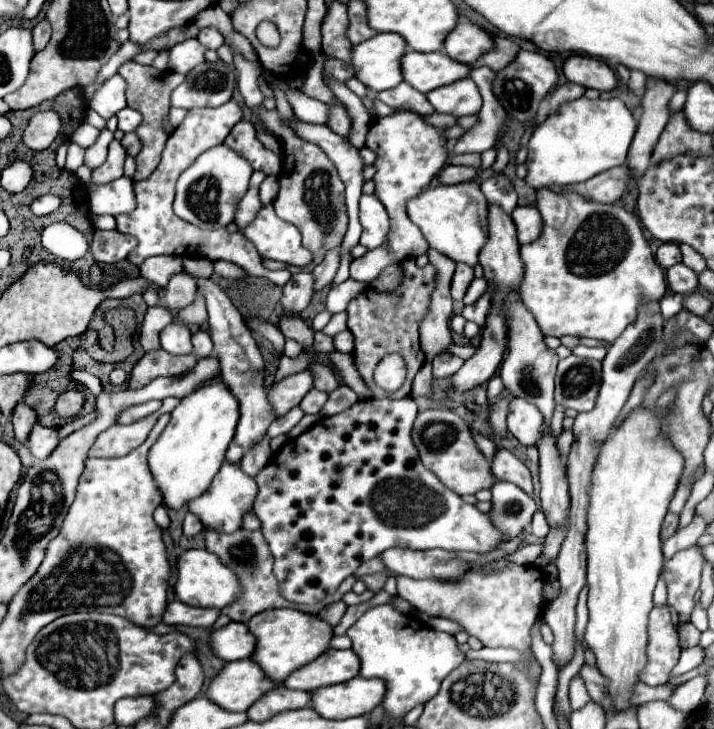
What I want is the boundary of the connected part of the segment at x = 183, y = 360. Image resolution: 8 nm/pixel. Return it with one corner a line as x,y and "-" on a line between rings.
163,349
145,353
133,367
129,389
141,389
157,377
181,377
197,365
193,355
171,355

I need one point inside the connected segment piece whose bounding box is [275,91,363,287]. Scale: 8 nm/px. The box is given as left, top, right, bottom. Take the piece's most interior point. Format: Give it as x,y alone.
346,158

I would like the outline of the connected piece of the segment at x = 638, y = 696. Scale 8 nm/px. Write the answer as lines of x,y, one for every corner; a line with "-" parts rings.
637,683
637,685
633,687
633,693
631,693
631,703
633,703
633,705
643,705
643,703
653,701
653,699
665,701
665,699
669,699
671,693
673,693
673,689
667,687
667,685
647,687
647,685
643,685
643,683

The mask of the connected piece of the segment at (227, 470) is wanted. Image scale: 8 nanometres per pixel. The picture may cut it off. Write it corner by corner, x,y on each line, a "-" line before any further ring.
223,463
219,473
215,475
213,483
209,485
209,489
195,501
189,501
189,511
195,511
195,515
201,517
205,529
209,529
209,531
235,533
243,527
243,517
253,509
257,493
259,493
259,489
257,489
257,483
253,477
245,475
239,469
239,465

